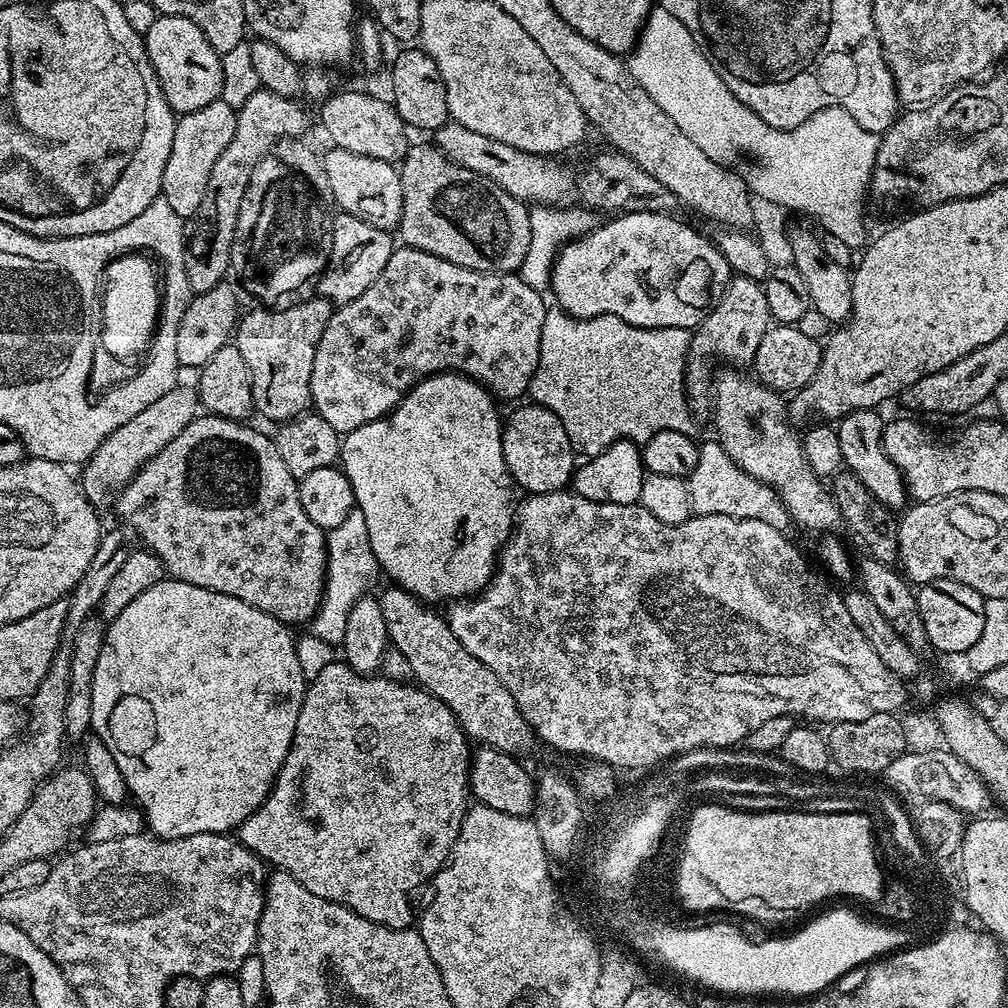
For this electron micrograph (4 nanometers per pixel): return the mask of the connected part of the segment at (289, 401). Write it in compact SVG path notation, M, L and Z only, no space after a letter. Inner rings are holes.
M319 294L313 296L313 300L289 308L256 306L260 308L245 311L236 325L234 342L242 350L246 366L250 366L252 407L268 420L294 420L312 408L310 374L314 370L314 354L318 342L322 342L322 330L334 311L332 301Z

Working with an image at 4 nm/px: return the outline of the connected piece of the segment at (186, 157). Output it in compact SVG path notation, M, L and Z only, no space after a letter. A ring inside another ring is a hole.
M222 99L202 106L202 110L183 113L176 121L174 142L170 145L170 158L166 158L166 170L162 170L160 196L170 202L174 214L181 218L195 217L202 198L206 198L206 186L214 170L214 162L226 150L230 138L234 138L237 109L231 108Z

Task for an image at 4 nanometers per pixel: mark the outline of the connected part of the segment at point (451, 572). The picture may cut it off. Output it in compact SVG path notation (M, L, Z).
M438 372L435 376L428 376L424 380L419 380L410 391L405 394L402 399L400 399L400 404L397 408L393 408L387 416L383 416L381 420L375 420L370 422L366 426L358 426L358 430L347 433L343 437L340 446L340 458L339 463L344 469L346 478L350 478L350 486L354 490L354 498L356 499L356 508L359 512L366 518L366 530L370 534L370 546L374 550L374 558L380 564L381 573L386 577L389 576L391 583L397 588L404 588L411 596L416 597L417 600L427 602L432 606L440 606L436 604L443 605L445 602L455 602L461 598L471 598L484 591L484 588L492 581L492 573L496 570L496 561L500 554L500 549L508 543L508 537L512 535L512 529L514 527L514 517L518 511L518 499L516 500L516 495L518 495L517 489L514 487L514 481L512 476L508 472L508 467L504 461L504 455L502 454L502 442L500 441L500 433L502 431L502 412L498 409L497 401L494 399L491 392L487 388L484 388L477 382L477 380L472 380L470 377L465 376L458 372Z

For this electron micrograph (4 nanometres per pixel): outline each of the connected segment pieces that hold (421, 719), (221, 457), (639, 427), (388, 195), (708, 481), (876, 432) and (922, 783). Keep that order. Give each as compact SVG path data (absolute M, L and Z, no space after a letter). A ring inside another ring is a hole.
M337 662L328 664L316 677L307 681L304 690L302 710L298 710L298 726L294 726L294 738L290 742L290 750L280 767L280 773L268 792L268 797L242 822L238 829L238 839L244 847L267 862L273 869L288 872L310 894L318 894L318 898L326 898L335 904L346 906L354 914L366 918L375 924L387 928L407 928L413 923L412 904L408 895L415 888L431 881L436 873L448 861L454 842L460 833L464 821L464 813L470 807L470 789L468 786L468 770L472 767L470 741L460 729L460 723L454 718L450 706L425 688L415 683L399 684L396 680L387 680L384 674L365 674L356 672L349 664Z
M211 414L197 415L190 421L186 430L174 438L159 452L150 458L140 468L140 472L125 488L119 489L116 500L116 512L121 516L123 523L131 528L135 539L140 540L145 549L153 552L164 564L164 571L171 579L190 582L190 586L202 586L206 590L214 590L222 594L230 594L230 598L238 598L246 602L246 606L254 606L254 610L262 610L270 614L278 622L295 626L295 624L307 625L320 609L320 603L324 597L324 579L328 569L328 538L325 529L314 526L310 518L306 518L306 510L302 510L302 502L298 498L297 477L286 470L286 462L282 462L282 454L278 454L275 439L256 428L251 428L251 423L222 418Z
M559 306L549 307L546 322L542 322L542 346L538 354L538 370L530 382L527 395L546 410L554 410L554 414L558 414L562 426L566 426L566 434L570 438L572 449L584 458L591 458L597 456L600 452L605 452L615 440L631 440L642 446L655 432L661 432L662 430L678 430L679 432L691 433L693 431L692 419L694 419L694 413L688 402L688 393L684 390L684 366L688 363L689 339L689 329L644 329L632 326L629 322L624 322L622 318L614 316L580 319L568 315Z
M335 146L329 149L328 153L323 153L322 159L330 178L335 207L341 212L349 212L362 222L370 222L370 226L395 229L402 218L402 186L397 165Z
M717 439L700 444L698 463L686 478L693 515L726 514L739 520L754 520L769 523L775 529L785 531L790 524L788 511L779 496L768 484L746 474L725 454ZM787 526L787 527L786 527Z
M871 408L854 410L850 414L841 416L835 425L838 434L838 442L842 446L842 458L844 459L844 468L852 471L860 479L862 486L870 490L870 494L893 510L900 510L905 507L909 499L908 490L904 486L904 476L890 462L890 458L884 453L882 446L882 434L886 423L885 417L880 417L879 411Z
M937 750L928 753L910 753L903 752L894 762L890 762L886 773L888 784L896 792L901 792L904 796L920 796L921 801L936 800L938 803L949 804L963 814L976 812L972 814L980 814L987 804L990 804L990 793L988 787L982 782L982 778L974 770L970 770L970 766L966 766L966 762L962 762L960 758L947 750Z

